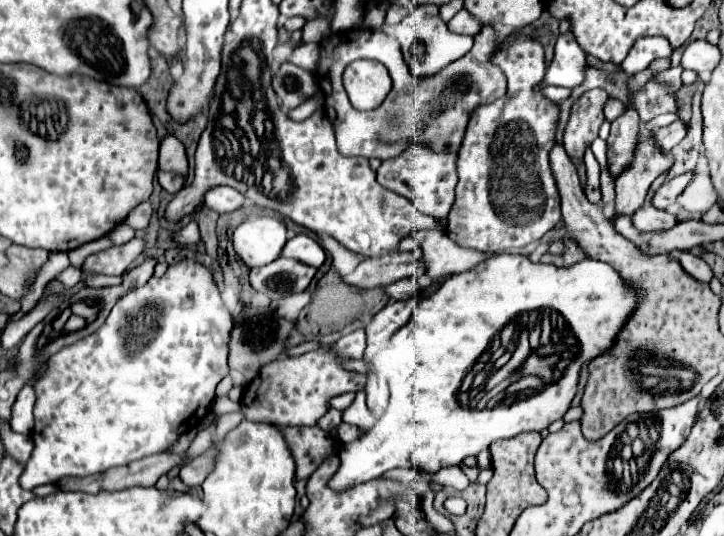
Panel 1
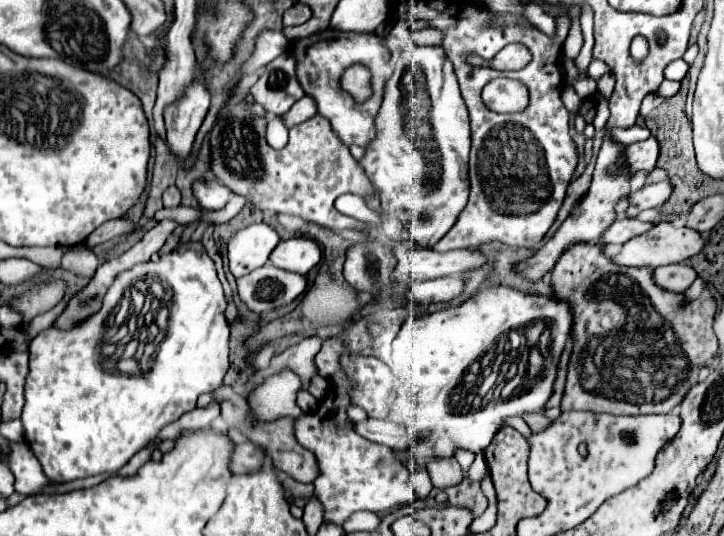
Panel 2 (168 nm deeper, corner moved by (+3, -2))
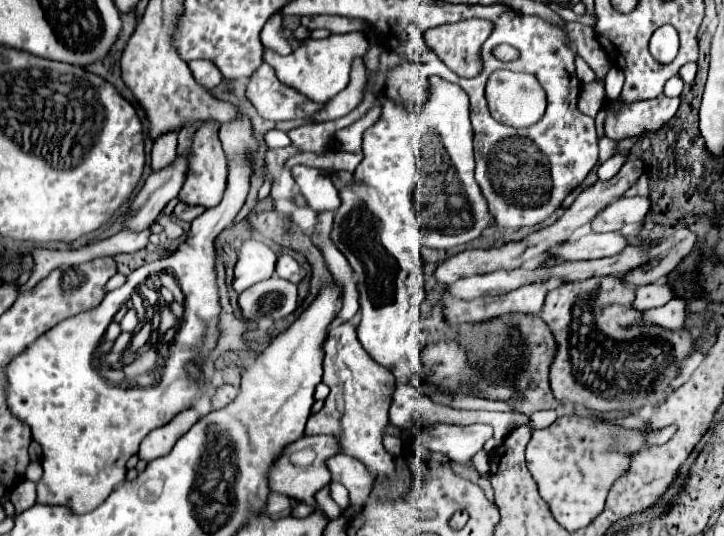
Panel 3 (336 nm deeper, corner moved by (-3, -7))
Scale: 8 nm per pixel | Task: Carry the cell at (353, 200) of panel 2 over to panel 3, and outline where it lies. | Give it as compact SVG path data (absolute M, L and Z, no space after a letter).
M294 166L292 172L296 184L300 186L300 192L304 192L304 198L308 200L308 206L312 206L318 212L336 212L340 208L340 192L334 188L330 176L324 170Z

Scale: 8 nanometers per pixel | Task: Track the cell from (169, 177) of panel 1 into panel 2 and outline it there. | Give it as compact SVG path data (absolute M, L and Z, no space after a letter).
M172 185L164 191L164 197L162 197L162 203L164 207L178 207L180 205L180 191Z

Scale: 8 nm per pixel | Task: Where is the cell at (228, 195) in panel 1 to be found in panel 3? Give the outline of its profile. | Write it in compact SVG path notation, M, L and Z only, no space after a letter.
M204 122L196 134L194 134L194 144L192 144L192 152L190 152L190 168L188 168L188 176L184 182L184 188L180 190L180 200L186 204L198 204L204 208L214 208L220 204L224 190L226 190L226 176L228 176L228 160L226 154L220 146L218 140L218 122Z

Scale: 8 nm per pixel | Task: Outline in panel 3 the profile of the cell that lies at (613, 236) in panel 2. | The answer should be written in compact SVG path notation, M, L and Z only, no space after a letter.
M586 234L576 240L566 240L564 244L556 246L556 258L560 260L592 260L592 258L606 258L620 254L628 246L628 240L618 234Z

